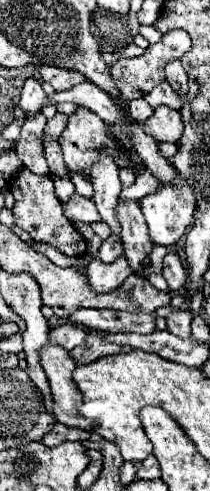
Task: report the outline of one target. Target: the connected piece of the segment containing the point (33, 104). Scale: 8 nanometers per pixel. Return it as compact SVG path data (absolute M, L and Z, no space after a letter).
M30 77L26 83L24 83L24 89L22 89L22 97L20 97L20 107L26 115L32 115L32 113L38 113L42 111L42 107L48 103L46 101L46 93L42 89L42 85Z

